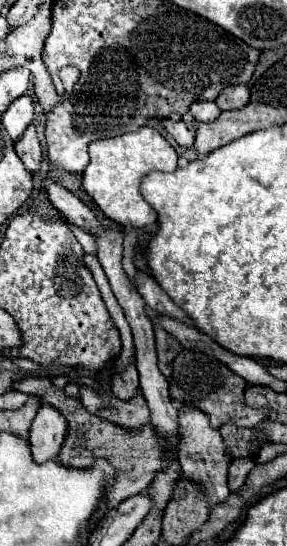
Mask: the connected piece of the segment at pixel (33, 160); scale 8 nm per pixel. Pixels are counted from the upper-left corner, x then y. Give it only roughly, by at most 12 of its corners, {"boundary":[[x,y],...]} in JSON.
{"boundary":[[34,125],[16,141],[16,153],[28,171],[38,171],[42,149]]}

